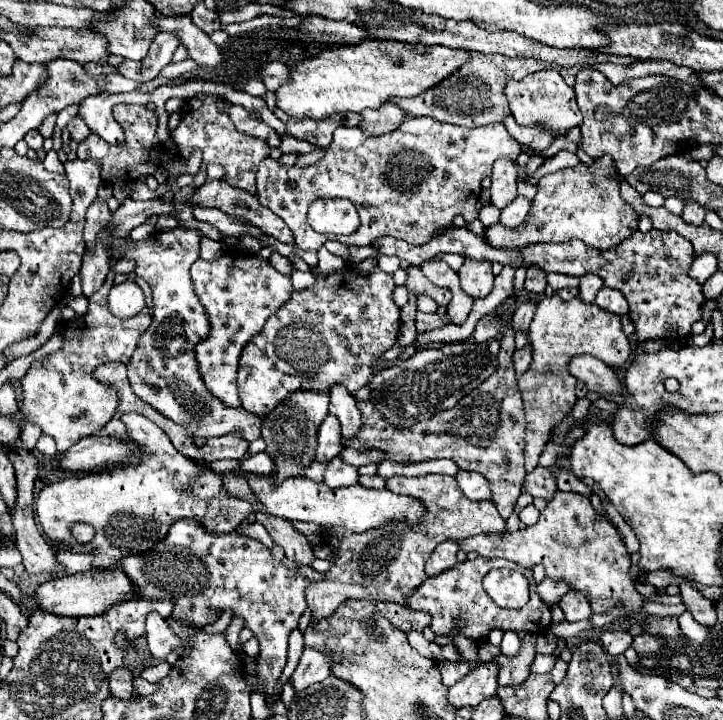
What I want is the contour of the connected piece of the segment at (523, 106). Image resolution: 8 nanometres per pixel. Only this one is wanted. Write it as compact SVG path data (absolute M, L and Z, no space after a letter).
M556 69L530 73L522 81L508 81L504 93L508 97L510 111L520 125L546 123L554 131L554 137L558 137L558 135L564 135L568 129L582 123L582 115L580 115L580 109L574 97L574 89L566 85L566 81Z

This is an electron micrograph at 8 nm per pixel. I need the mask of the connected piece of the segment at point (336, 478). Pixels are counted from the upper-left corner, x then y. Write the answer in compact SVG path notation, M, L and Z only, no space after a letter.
M334 457L328 463L328 469L324 473L324 483L332 489L336 487L346 487L346 485L356 485L358 483L358 469L352 465L346 465L340 461L340 457Z

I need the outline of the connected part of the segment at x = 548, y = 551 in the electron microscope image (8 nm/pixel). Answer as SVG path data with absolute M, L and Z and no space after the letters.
M558 491L540 513L536 525L518 529L514 533L480 533L476 537L456 539L456 543L466 553L474 551L480 557L504 557L522 565L524 569L542 565L550 579L566 581L572 589L582 591L590 599L592 613L602 615L622 605L624 615L632 615L642 623L642 629L652 633L652 637L660 637L662 649L656 653L658 659L680 653L684 645L690 645L690 641L682 635L678 617L656 617L642 609L644 597L636 591L636 583L630 577L630 553L626 551L618 529L604 515L594 511L588 497L580 497L572 491Z

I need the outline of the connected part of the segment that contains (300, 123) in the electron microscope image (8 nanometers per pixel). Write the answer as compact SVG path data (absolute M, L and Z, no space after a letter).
M276 109L274 111L278 119L286 121L286 133L296 137L296 139L302 139L302 141L308 141L316 147L328 147L330 145L330 139L332 139L332 133L342 127L342 125L348 125L348 127L354 127L354 125L360 125L360 119L362 115L360 113L334 113L330 117L324 117L320 121L316 119L296 119L296 117L288 117L282 109Z

